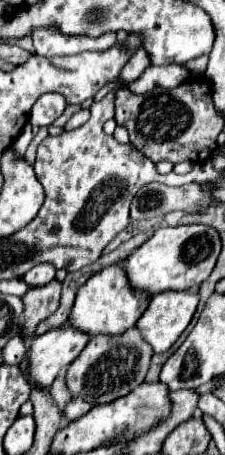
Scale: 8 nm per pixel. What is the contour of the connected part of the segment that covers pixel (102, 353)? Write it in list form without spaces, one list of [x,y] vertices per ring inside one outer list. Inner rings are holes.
[[[136,328],[126,330],[118,336],[92,336],[82,354],[68,366],[66,384],[72,396],[84,396],[92,406],[114,402],[130,394],[144,382],[152,358],[152,346],[140,336]]]

